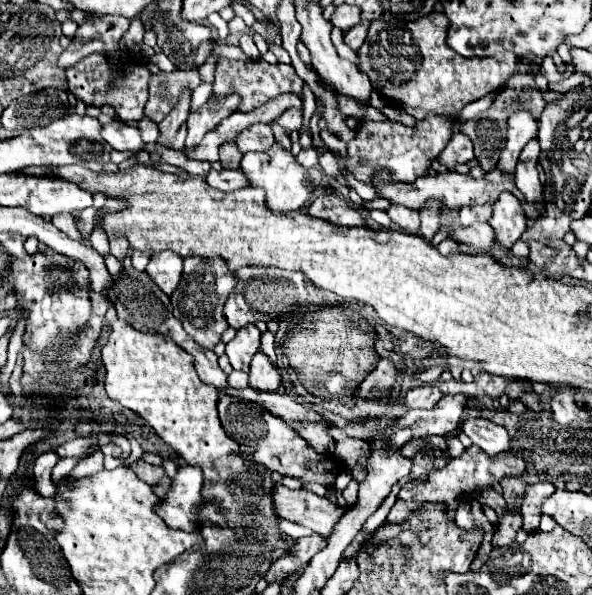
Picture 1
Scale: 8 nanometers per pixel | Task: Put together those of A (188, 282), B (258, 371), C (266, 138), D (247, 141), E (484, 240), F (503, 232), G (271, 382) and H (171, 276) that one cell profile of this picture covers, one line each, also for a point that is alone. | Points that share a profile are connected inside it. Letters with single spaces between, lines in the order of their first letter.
A
B G
C D
E
F
H

